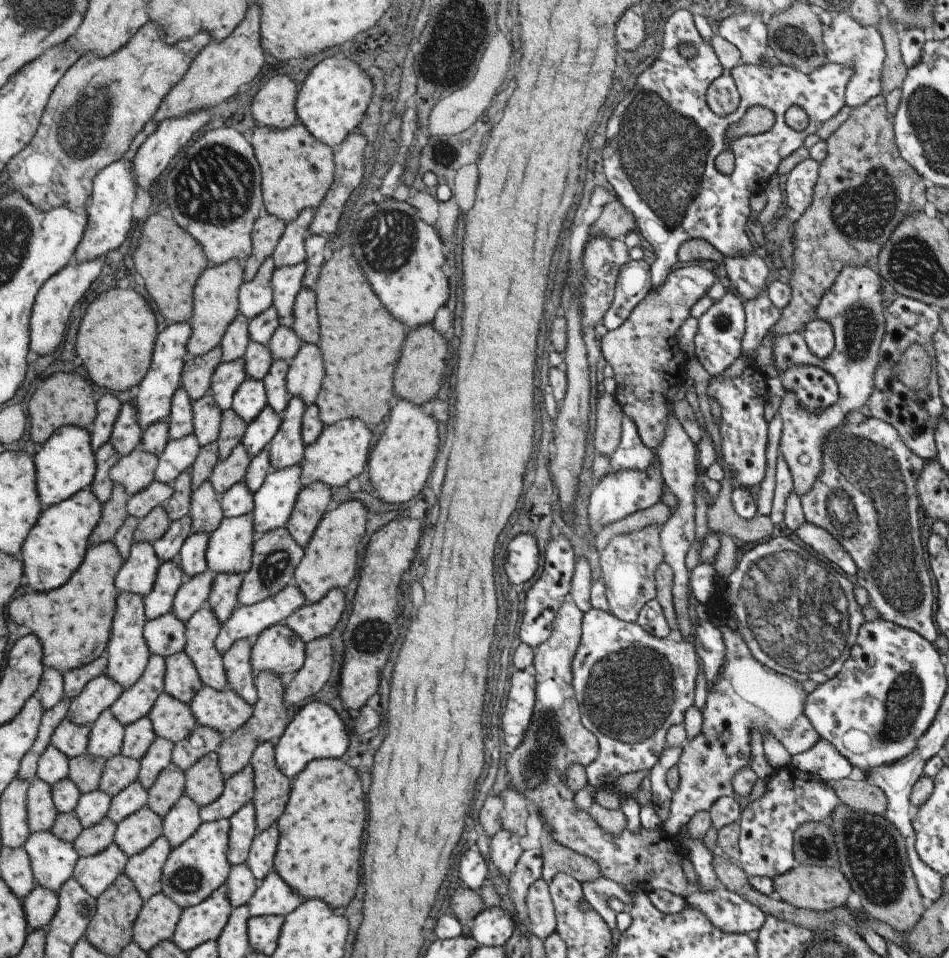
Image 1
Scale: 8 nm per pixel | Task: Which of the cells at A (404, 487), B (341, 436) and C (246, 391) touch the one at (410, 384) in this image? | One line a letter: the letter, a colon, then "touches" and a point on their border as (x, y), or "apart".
A: touches (408, 400)
B: apart
C: apart

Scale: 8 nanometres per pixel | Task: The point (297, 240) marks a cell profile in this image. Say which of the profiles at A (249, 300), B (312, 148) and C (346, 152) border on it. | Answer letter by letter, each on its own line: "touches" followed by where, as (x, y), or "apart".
A: touches (272, 261)
B: touches (300, 211)
C: touches (309, 222)

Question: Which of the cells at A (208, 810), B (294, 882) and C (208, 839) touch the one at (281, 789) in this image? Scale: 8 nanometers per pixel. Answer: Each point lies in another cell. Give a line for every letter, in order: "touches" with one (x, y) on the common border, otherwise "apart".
A: touches (253, 781)
B: touches (285, 802)
C: apart

